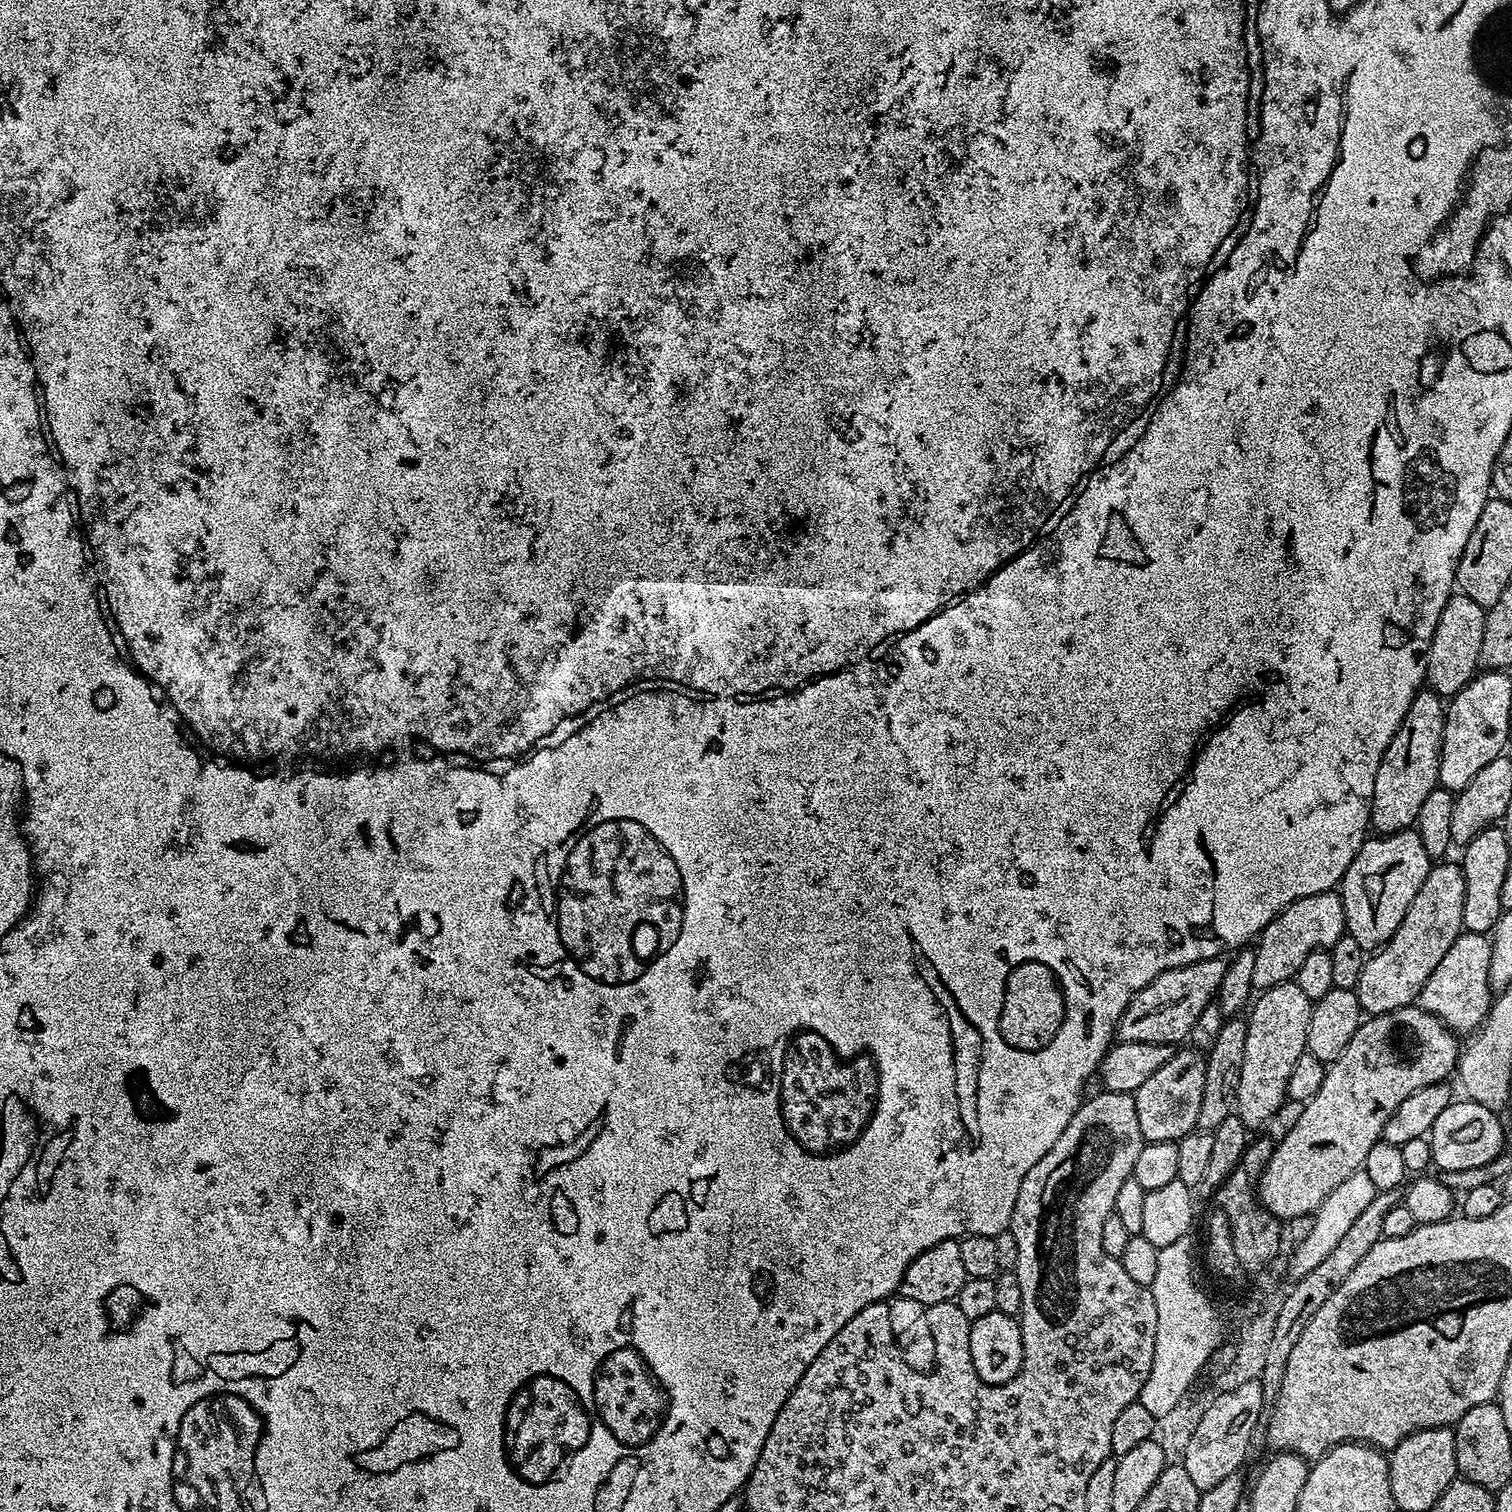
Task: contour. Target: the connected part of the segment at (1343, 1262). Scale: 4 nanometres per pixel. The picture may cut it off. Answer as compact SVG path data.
M1377 1192L1370 1206L1366 1206L1366 1210L1362 1210L1362 1214L1354 1218L1353 1224L1346 1230L1346 1235L1334 1246L1334 1250L1330 1250L1330 1254L1326 1254L1326 1258L1322 1258L1322 1262L1318 1262L1318 1266L1314 1266L1310 1274L1299 1277L1295 1281L1296 1285L1288 1293L1287 1291L1283 1293L1284 1301L1275 1309L1277 1322L1274 1327L1274 1338L1266 1349L1266 1356L1258 1372L1260 1385L1264 1388L1265 1401L1271 1402L1276 1399L1278 1390L1282 1386L1282 1374L1286 1370L1286 1361L1290 1359L1294 1345L1297 1344L1298 1337L1302 1335L1302 1330L1306 1330L1310 1318L1318 1314L1318 1306L1324 1305L1326 1298L1330 1298L1330 1294L1334 1294L1334 1290L1338 1290L1338 1286L1346 1282L1354 1266L1358 1266L1358 1262L1362 1262L1362 1258L1366 1258L1366 1254L1370 1254L1370 1250L1374 1250L1374 1246L1384 1236L1382 1222L1386 1219L1389 1207L1389 1193Z

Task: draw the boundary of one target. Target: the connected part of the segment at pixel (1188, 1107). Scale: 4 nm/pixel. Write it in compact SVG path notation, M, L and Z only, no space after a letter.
M1191 1046L1184 1047L1173 1051L1170 1062L1166 1062L1166 1066L1161 1066L1155 1074L1150 1074L1150 1078L1146 1078L1146 1082L1142 1082L1134 1093L1138 1127L1147 1143L1177 1141L1197 1131L1202 1089L1206 1086L1206 1056L1203 1051Z

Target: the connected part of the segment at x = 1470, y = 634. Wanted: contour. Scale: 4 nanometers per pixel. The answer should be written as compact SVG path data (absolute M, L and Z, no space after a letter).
M1453 594L1442 606L1434 638L1427 652L1427 687L1442 698L1451 698L1461 692L1477 673L1480 647L1484 636L1486 609L1478 606L1474 598Z

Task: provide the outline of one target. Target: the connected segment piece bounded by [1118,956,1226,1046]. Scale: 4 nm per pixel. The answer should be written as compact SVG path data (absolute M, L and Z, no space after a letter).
M1215 956L1158 974L1158 978L1138 990L1126 1006L1118 1025L1119 1039L1173 1046L1187 1041L1192 1035L1194 1022L1198 1022L1198 1014L1202 1014L1202 1010L1206 1010L1206 1006L1213 1003L1219 993L1225 967L1225 961Z

